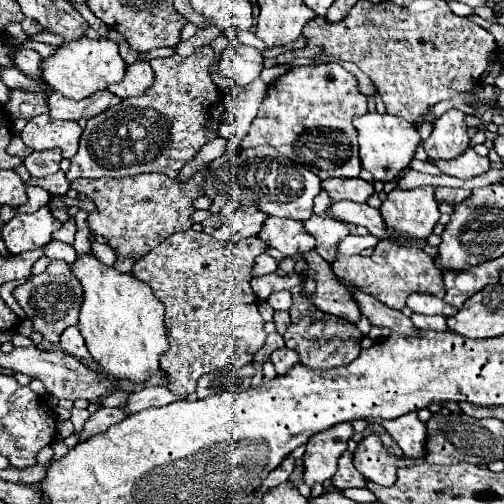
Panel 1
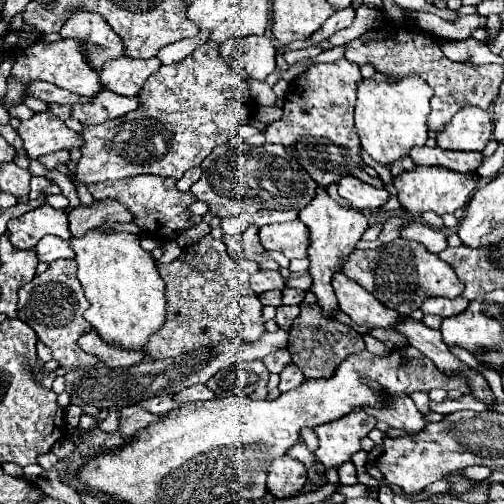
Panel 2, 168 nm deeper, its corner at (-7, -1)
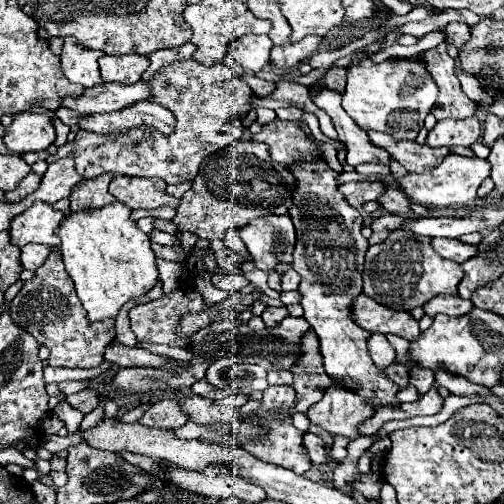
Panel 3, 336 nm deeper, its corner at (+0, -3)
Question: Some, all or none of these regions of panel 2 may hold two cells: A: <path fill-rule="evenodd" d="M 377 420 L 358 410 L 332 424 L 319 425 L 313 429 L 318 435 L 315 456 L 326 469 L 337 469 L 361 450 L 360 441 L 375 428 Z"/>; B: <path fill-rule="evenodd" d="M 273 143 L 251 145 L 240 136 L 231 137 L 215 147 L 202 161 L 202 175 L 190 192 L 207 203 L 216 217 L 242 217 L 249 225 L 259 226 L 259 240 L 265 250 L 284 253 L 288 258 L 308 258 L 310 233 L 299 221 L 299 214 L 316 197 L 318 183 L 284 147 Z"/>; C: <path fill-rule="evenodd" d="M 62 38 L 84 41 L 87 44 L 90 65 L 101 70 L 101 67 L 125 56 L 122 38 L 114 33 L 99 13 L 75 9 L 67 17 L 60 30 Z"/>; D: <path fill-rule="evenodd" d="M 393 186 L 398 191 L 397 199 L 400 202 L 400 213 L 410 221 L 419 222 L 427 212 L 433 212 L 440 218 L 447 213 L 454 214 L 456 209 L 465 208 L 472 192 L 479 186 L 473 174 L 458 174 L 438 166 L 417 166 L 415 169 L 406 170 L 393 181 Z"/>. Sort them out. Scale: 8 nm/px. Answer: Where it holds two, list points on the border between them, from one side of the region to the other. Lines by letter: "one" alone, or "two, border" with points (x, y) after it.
A: one
B: two, border (298, 219), (278, 222), (259, 226)
C: one
D: one

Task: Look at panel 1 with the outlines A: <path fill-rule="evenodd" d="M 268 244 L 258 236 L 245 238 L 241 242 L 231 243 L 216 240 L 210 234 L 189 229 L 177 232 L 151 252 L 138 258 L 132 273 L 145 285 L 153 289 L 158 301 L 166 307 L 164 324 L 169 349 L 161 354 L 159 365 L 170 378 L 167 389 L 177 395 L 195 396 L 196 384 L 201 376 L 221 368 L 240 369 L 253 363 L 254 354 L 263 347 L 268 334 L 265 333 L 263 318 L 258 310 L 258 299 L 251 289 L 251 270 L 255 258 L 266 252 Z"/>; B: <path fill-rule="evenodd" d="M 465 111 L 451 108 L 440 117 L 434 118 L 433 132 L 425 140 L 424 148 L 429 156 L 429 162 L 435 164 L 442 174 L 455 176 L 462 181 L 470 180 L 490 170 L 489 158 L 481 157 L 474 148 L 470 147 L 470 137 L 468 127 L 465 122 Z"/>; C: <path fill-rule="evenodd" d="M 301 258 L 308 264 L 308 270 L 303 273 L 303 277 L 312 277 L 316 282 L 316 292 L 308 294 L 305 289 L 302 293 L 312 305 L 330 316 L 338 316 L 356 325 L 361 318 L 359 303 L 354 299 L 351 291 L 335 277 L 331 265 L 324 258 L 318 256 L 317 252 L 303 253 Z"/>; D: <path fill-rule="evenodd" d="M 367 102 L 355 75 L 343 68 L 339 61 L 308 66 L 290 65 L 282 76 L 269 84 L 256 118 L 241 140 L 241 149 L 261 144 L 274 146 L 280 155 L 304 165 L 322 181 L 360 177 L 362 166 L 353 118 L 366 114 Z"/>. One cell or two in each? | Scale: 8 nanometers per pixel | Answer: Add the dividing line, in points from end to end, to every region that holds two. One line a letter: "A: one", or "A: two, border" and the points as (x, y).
A: one
B: two, border (469, 147), (451, 159), (429, 159)
C: one
D: one

